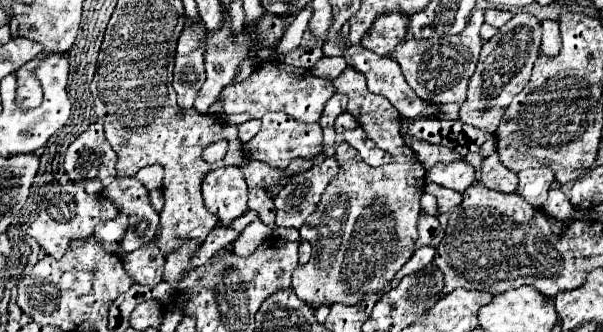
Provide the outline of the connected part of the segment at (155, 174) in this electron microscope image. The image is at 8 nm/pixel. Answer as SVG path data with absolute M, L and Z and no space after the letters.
M148 165L142 171L136 173L138 181L146 187L146 189L158 189L162 185L162 167L158 165Z

